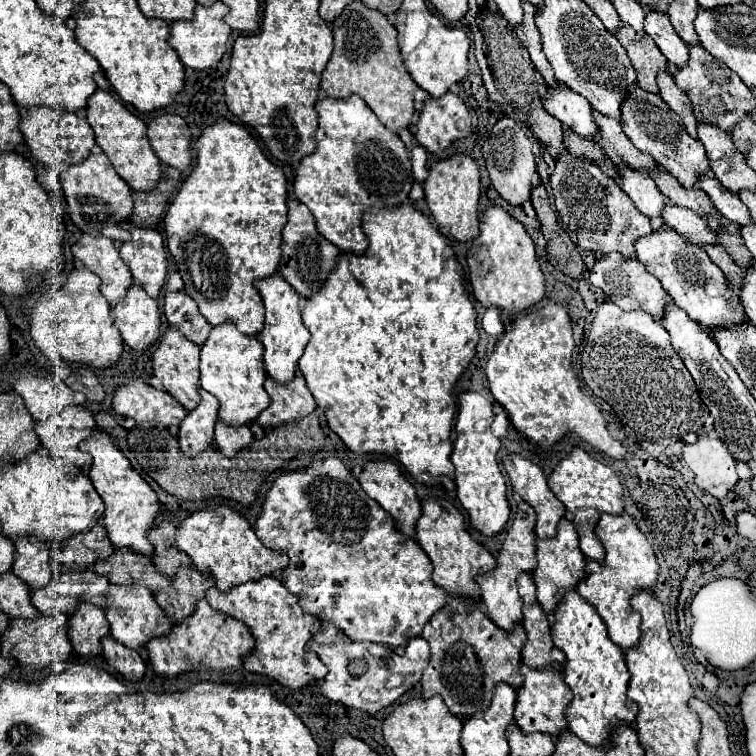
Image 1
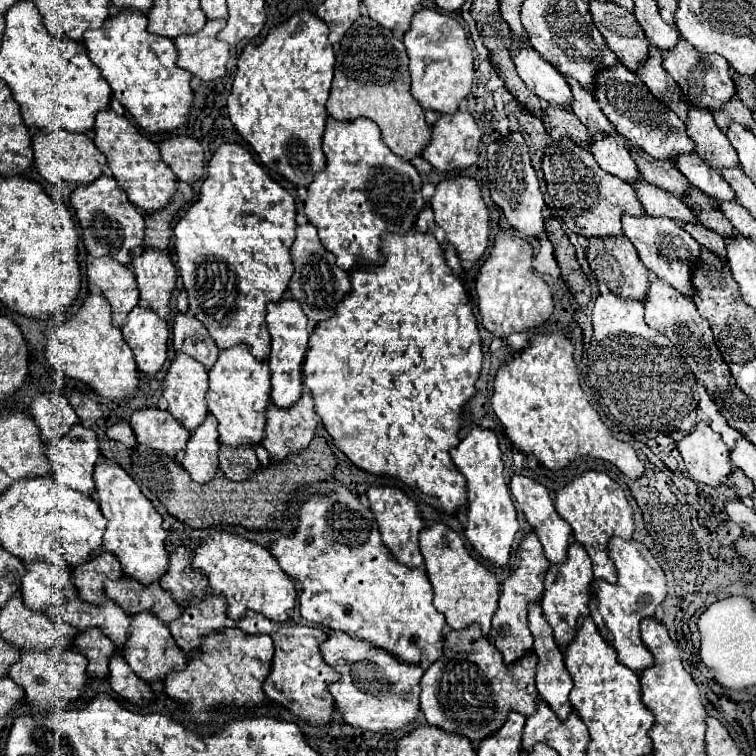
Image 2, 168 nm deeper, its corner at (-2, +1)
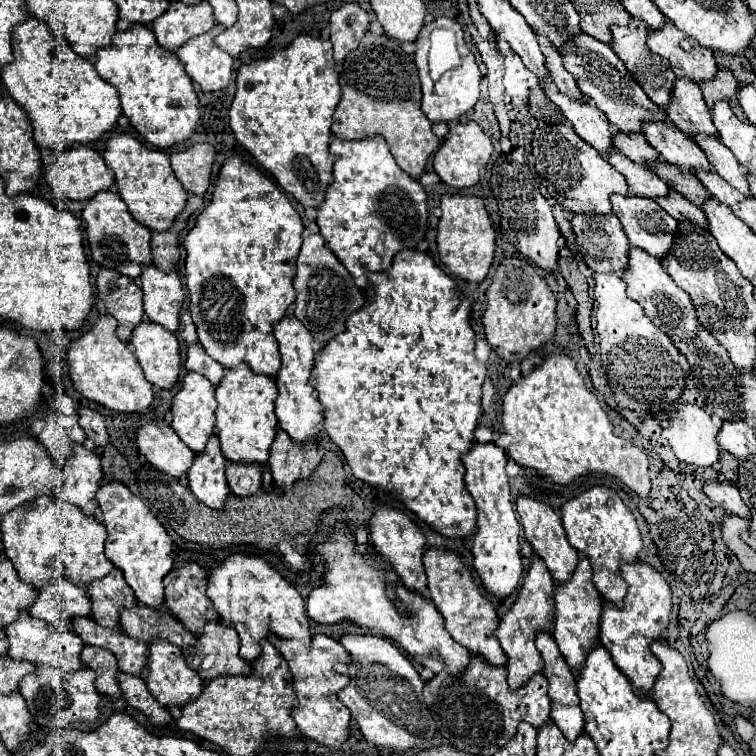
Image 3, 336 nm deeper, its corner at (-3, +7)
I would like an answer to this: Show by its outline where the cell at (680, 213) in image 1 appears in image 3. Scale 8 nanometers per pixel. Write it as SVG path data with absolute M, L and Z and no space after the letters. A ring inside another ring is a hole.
M612 150L604 156L604 160L608 160L608 164L612 164L620 174L624 174L630 194L658 198L658 196L664 196L664 192L668 192L668 184L664 184L652 170L632 162L622 152Z

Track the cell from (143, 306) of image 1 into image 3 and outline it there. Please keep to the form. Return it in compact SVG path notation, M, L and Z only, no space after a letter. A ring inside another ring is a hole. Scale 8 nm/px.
M144 320L132 334L130 348L136 354L150 384L170 390L180 376L180 344L174 334Z

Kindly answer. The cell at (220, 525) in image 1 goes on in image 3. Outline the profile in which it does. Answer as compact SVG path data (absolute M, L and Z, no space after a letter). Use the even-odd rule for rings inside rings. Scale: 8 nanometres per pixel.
M238 554L226 558L208 578L208 598L226 626L232 626L240 636L240 656L246 662L256 662L262 652L262 642L268 636L300 640L310 648L312 634L308 614L298 590L288 584L266 560L250 554Z

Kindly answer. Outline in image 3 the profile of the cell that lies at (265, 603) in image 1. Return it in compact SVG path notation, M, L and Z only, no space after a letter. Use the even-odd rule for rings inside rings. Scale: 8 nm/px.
M270 636L270 644L282 654L282 658L288 662L290 672L294 676L294 688L298 696L298 708L292 712L292 718L306 738L312 738L332 752L336 752L350 734L350 712L348 708L338 700L338 692L348 686L350 676L340 674L334 670L334 664L352 664L352 656L344 650L344 646L328 636L314 636L312 648L306 650L298 640L280 640L276 636Z

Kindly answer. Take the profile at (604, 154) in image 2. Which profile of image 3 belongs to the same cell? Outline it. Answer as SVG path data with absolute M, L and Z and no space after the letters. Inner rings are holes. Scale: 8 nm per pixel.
M548 76L540 78L540 86L548 100L552 100L560 108L564 118L572 124L572 128L584 142L588 142L600 154L606 154L608 150L614 148L610 122L590 100L572 100L570 96L556 90L552 86L552 78Z

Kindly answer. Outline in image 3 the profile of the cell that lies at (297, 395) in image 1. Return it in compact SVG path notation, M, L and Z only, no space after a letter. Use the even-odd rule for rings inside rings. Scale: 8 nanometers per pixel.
M278 430L276 440L272 444L268 468L274 476L274 484L278 488L290 488L298 480L308 480L310 474L320 464L322 456L316 444L308 444L308 448L300 448L298 444L292 444L284 432Z

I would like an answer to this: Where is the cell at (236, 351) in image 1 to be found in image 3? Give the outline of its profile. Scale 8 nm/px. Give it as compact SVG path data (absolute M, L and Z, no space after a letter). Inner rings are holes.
M240 364L234 370L226 370L220 388L216 388L216 436L220 438L226 460L236 464L268 464L270 446L278 430L278 418L274 414L276 396L278 388L274 380L262 374L254 374L246 364Z

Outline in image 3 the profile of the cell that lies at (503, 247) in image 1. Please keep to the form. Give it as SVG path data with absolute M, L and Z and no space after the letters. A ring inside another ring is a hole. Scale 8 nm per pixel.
M506 258L486 290L486 312L482 318L486 340L504 362L522 362L532 350L552 340L556 332L556 298L544 278L524 258Z

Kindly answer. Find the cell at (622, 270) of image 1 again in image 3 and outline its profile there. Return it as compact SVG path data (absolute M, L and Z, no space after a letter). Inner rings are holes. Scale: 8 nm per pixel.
M572 214L570 224L576 234L578 252L582 254L584 262L594 272L612 272L620 276L620 272L624 270L624 264L628 264L630 242L624 236L624 230L620 228L618 218L614 214Z

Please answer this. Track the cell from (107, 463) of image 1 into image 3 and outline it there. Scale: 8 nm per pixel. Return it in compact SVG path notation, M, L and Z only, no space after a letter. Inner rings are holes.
M108 482L108 484L102 484L100 486L100 492L96 494L98 502L100 502L100 510L102 510L102 520L104 520L104 526L106 526L106 532L108 532L108 538L106 538L106 558L122 570L124 574L124 580L126 584L134 590L136 594L136 600L148 608L154 608L158 612L166 612L162 610L164 608L164 576L174 568L174 546L172 546L172 540L170 536L166 534L164 526L158 522L158 518L148 510L148 506L136 498L124 484L120 482Z

